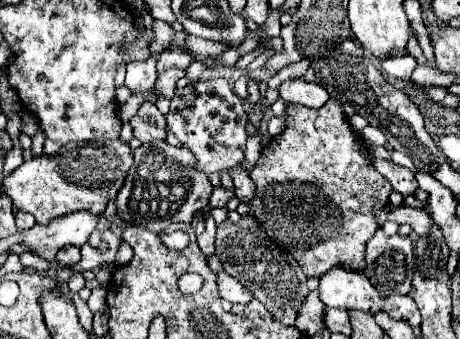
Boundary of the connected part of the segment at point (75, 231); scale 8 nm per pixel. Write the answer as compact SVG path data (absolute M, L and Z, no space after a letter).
M72 212L68 216L62 216L60 220L52 220L52 224L48 226L36 224L28 232L24 232L22 244L44 260L54 262L54 256L62 246L86 244L98 222L100 216L92 216L92 212Z

